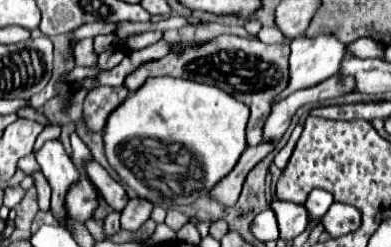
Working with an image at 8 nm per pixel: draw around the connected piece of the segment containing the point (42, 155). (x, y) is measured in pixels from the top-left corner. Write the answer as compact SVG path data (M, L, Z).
M59 140L47 142L39 152L35 152L35 158L43 170L43 176L53 188L53 198L51 198L51 212L57 218L61 226L67 222L67 208L65 208L65 196L73 184L77 184L79 172L67 152L63 150Z

